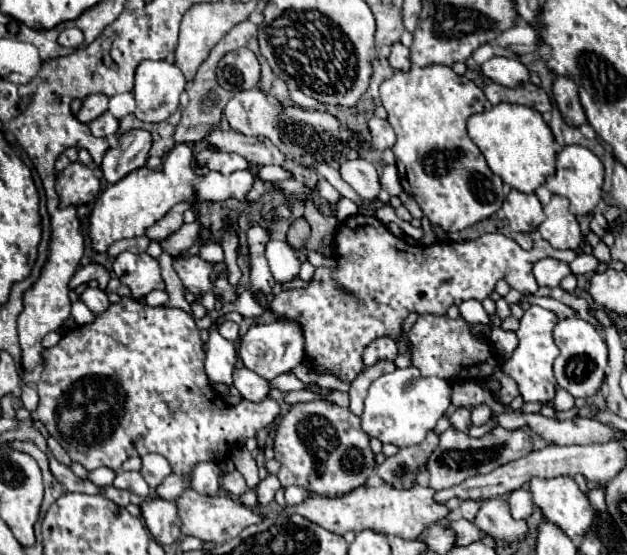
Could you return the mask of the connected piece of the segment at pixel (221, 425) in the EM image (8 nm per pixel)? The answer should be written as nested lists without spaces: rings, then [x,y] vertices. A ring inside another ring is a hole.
[[[121,297],[119,303],[109,305],[105,313],[97,315],[97,319],[93,323],[89,323],[87,327],[77,327],[73,331],[67,331],[55,347],[43,351],[41,377],[39,377],[39,383],[37,383],[37,387],[39,387],[39,405],[31,413],[31,417],[37,419],[37,421],[41,421],[45,425],[45,429],[49,431],[49,435],[55,437],[61,443],[61,447],[69,453],[69,457],[73,461],[81,463],[87,471],[93,471],[97,467],[109,467],[113,471],[119,471],[121,465],[123,465],[123,461],[127,461],[129,457],[135,457],[135,455],[143,457],[147,453],[159,453],[159,455],[163,455],[169,461],[169,465],[171,465],[171,469],[173,469],[175,475],[189,475],[193,471],[193,467],[197,463],[205,461],[205,459],[207,461],[209,459],[221,459],[221,461],[227,459],[229,453],[233,451],[233,447],[245,443],[247,439],[255,439],[257,431],[263,429],[263,427],[267,427],[277,417],[277,413],[279,413],[279,405],[273,399],[263,399],[261,403],[241,401],[237,407],[227,405],[221,399],[221,395],[217,395],[215,389],[209,385],[207,375],[205,375],[205,369],[203,369],[203,361],[205,361],[205,351],[201,349],[201,337],[199,337],[199,331],[197,331],[195,321],[193,321],[191,315],[187,315],[185,311],[175,309],[175,307],[167,307],[167,305],[149,307],[145,301],[135,301],[131,297]]]

